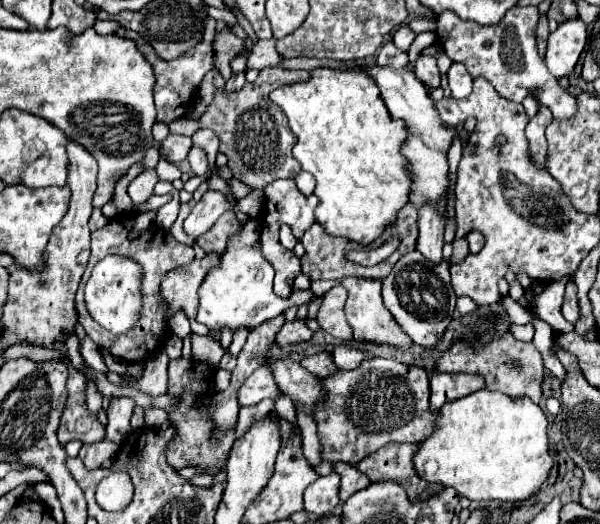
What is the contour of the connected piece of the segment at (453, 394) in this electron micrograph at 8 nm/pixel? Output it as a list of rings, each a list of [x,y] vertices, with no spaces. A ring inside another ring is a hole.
[[[436,373],[430,379],[430,405],[440,409],[448,401],[456,401],[464,395],[484,389],[484,377],[476,373]]]

